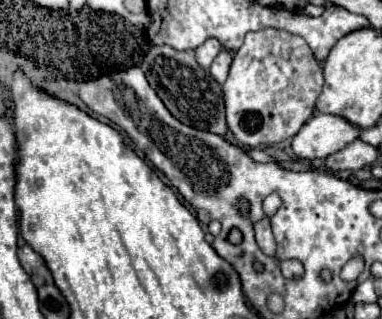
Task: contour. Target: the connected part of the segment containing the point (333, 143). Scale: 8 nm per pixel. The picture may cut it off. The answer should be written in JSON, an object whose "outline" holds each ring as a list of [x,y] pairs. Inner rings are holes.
{"outline":[[[318,114],[318,116],[312,116],[294,136],[292,150],[298,158],[304,158],[304,160],[326,158],[330,154],[344,150],[348,144],[360,138],[360,134],[362,134],[362,128],[348,122],[342,116]]]}

